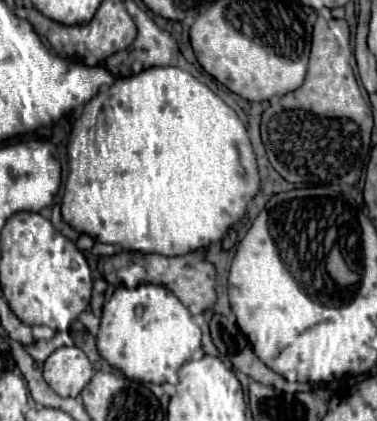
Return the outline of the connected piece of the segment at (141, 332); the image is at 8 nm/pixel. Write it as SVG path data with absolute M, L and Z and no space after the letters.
M140 285L136 289L120 287L102 309L98 331L100 355L126 377L146 383L178 383L178 367L200 349L200 327L180 299L162 285Z

